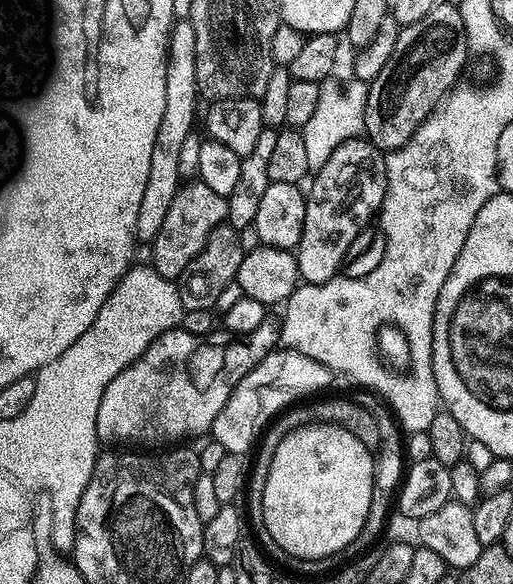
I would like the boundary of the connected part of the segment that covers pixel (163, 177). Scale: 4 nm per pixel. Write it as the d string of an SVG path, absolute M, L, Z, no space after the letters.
M190 18L171 24L171 36L167 42L167 72L165 73L165 114L157 129L157 141L153 141L153 157L149 160L149 182L145 184L145 197L141 197L141 209L137 212L135 238L140 244L150 244L157 237L169 205L181 186L177 164L181 162L181 148L190 131L196 130L195 110L201 104L197 85L197 37L193 34Z

